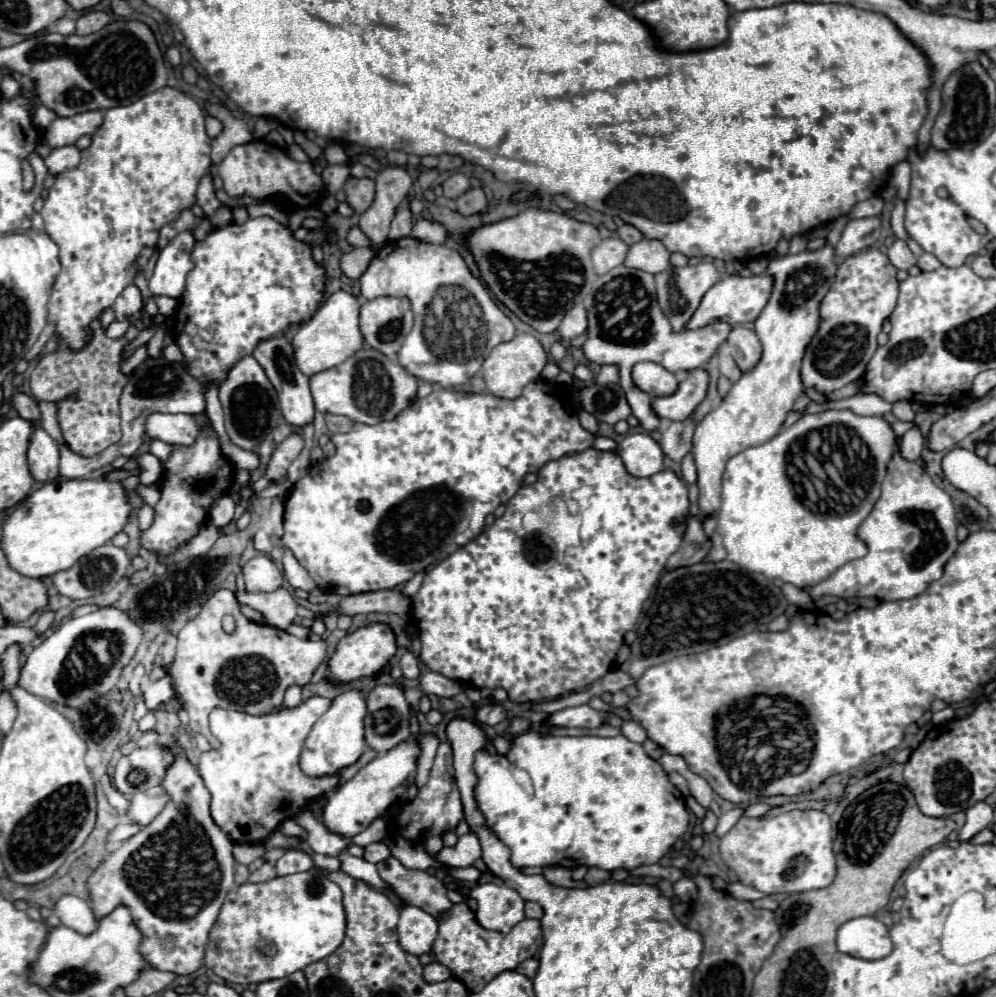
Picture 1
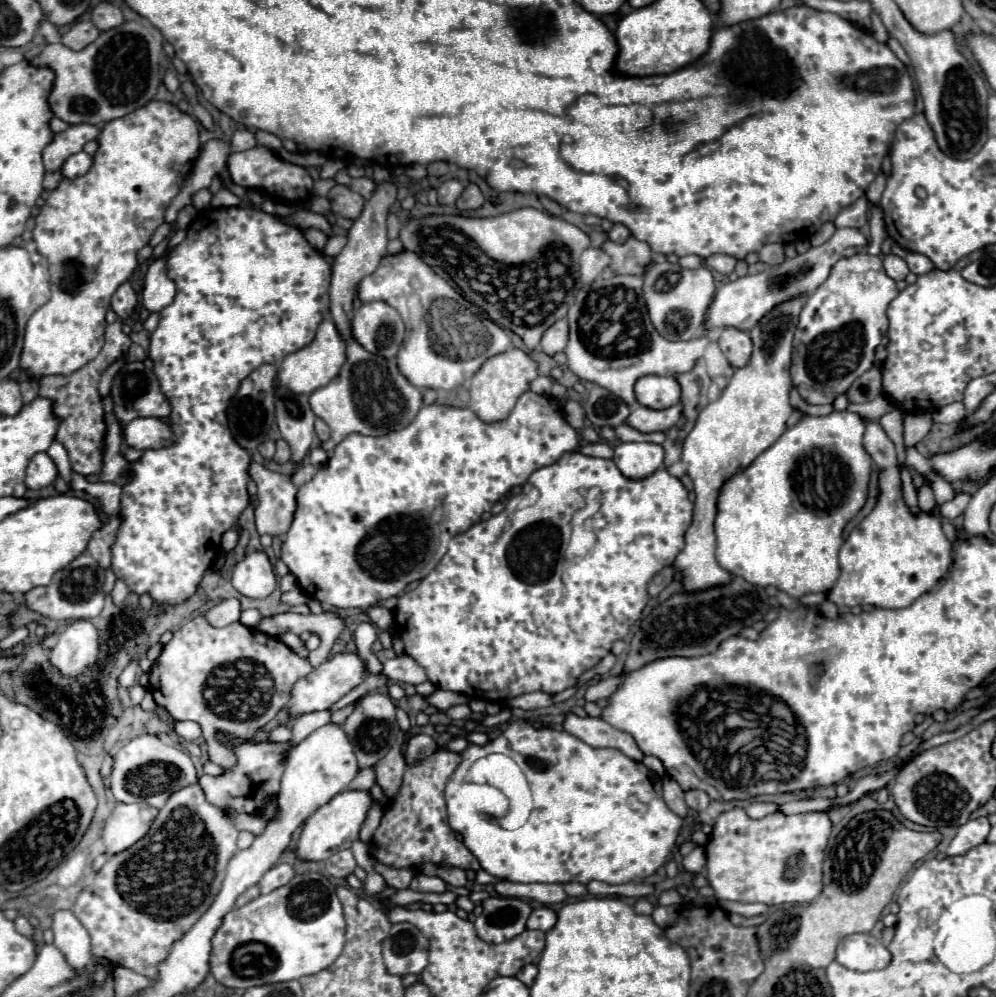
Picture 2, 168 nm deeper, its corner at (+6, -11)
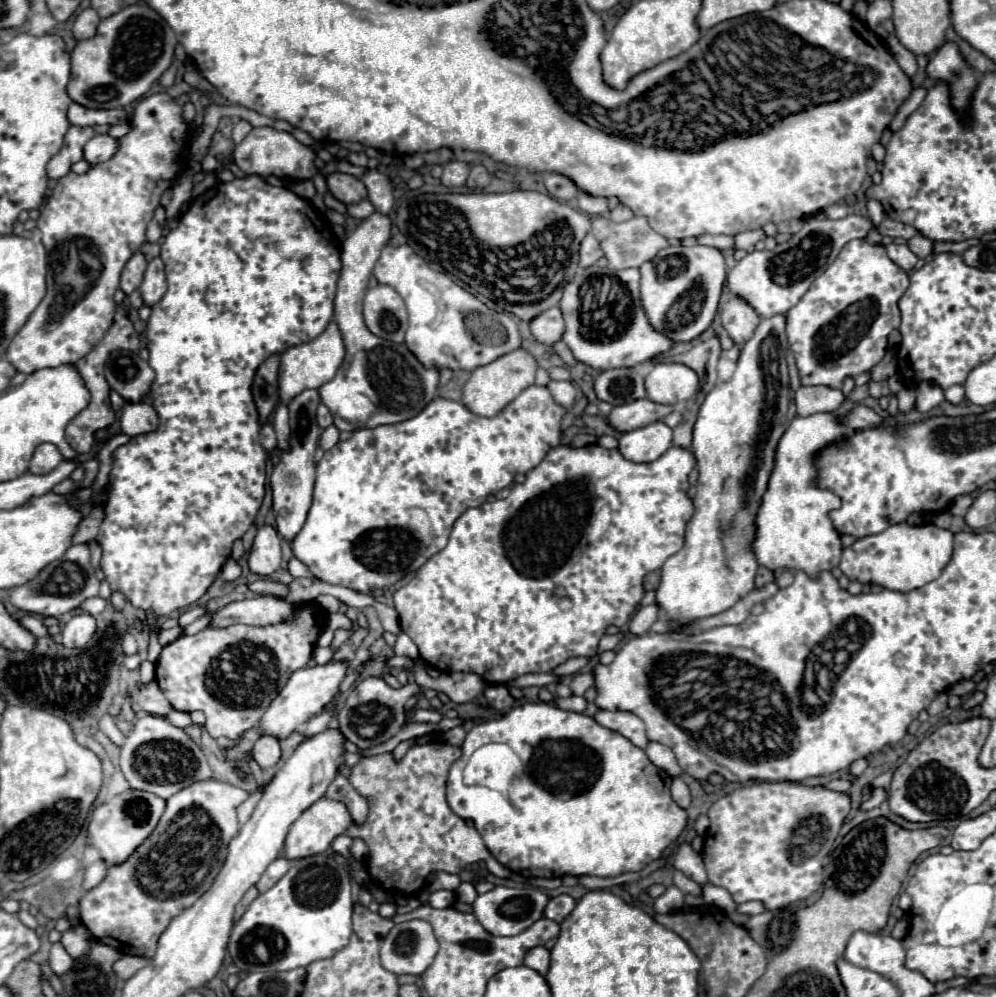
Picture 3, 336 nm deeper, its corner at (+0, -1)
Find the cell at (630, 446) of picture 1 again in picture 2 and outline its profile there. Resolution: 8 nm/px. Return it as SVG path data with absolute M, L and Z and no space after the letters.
M618 443L614 463L628 479L644 479L662 467L664 449L656 443Z

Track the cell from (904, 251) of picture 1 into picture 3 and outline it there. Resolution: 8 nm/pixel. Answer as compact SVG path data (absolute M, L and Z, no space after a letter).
M890 243L886 249L888 249L888 257L890 257L898 267L902 267L904 271L912 271L914 265L918 263L918 257L916 257L906 245L894 245L894 243Z

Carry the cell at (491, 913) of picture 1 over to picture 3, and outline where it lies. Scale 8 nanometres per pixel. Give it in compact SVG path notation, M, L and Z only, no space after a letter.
M498 885L492 891L478 895L474 905L472 905L472 911L488 933L512 937L512 935L518 935L524 929L528 929L532 923L536 923L542 917L546 903L548 903L548 897L536 887L528 887L528 885L526 887L504 887L504 885Z

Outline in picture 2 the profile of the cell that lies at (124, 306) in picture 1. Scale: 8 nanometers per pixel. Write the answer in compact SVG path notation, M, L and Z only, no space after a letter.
M128 281L122 283L122 285L116 289L116 293L112 295L112 309L116 311L116 315L118 315L122 321L134 311L136 303L138 303L138 297L136 297L136 293L134 293L134 289L132 289L132 285L130 285Z

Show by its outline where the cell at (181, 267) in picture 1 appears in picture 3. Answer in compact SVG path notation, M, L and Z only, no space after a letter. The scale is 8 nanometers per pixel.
M160 257L152 259L146 267L146 273L144 273L144 281L140 285L140 293L142 293L142 299L148 307L152 307L154 303L158 303L164 293L166 293L166 273L164 273L164 263Z

